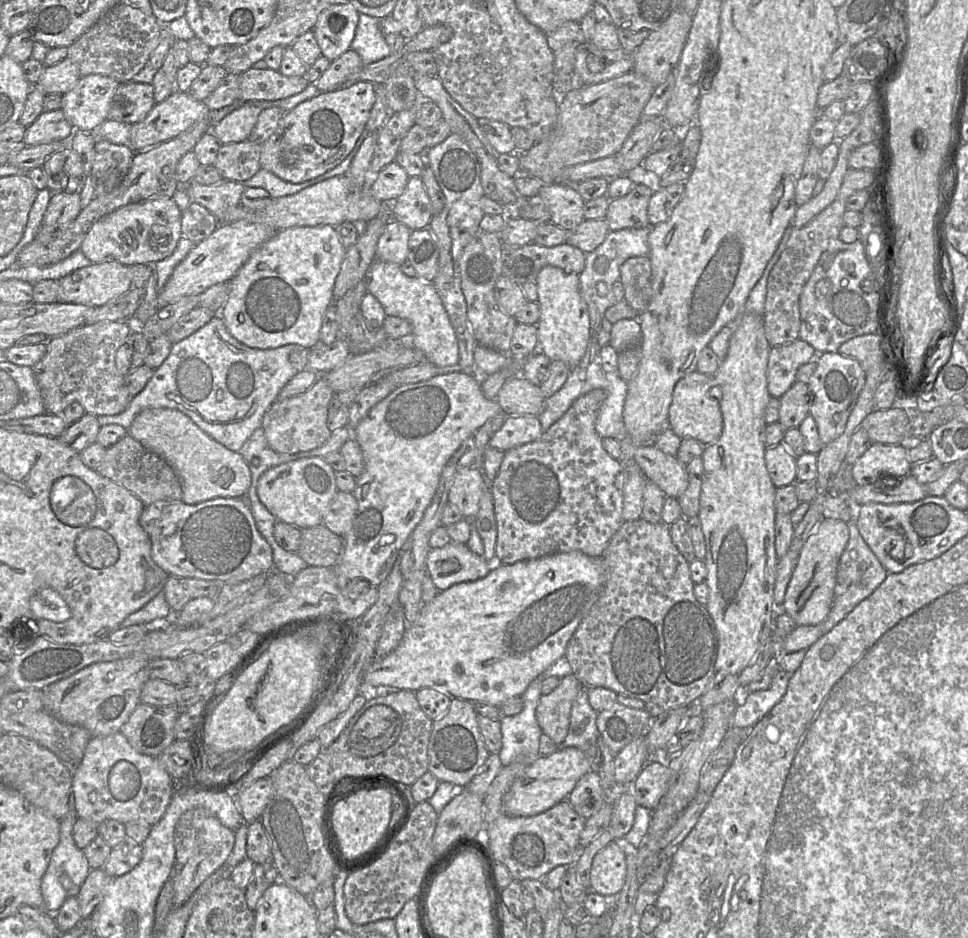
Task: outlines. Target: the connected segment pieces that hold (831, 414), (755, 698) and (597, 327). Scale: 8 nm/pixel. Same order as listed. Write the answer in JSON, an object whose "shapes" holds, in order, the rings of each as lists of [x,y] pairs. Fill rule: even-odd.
{"shapes":[[[[838,352],[818,353],[817,367],[807,383],[811,393],[809,414],[816,422],[824,445],[838,438],[844,431],[848,417],[865,385],[865,373],[860,363]]],[[[779,669],[765,690],[746,690],[745,702],[735,708],[732,727],[753,727],[760,721],[786,693],[790,675]]],[[[650,228],[642,229],[621,229],[618,231],[609,231],[605,240],[592,252],[586,254],[585,268],[579,274],[580,293],[587,304],[590,317],[590,333],[599,335],[602,328],[602,319],[605,316],[606,310],[617,304],[613,292],[613,285],[620,281],[620,267],[631,257],[648,256],[648,234]],[[599,282],[606,283],[608,293],[605,296],[600,296],[597,291]]]]}

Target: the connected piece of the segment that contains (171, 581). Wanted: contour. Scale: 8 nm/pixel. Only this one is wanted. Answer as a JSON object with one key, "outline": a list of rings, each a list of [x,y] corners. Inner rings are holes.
{"outline":[[[168,576],[162,591],[172,613],[178,613],[194,598],[215,598],[219,588],[213,580]]]}

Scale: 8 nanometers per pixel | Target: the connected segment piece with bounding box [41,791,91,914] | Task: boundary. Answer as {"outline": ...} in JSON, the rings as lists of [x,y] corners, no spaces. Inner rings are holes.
{"outline":[[[71,791],[69,796],[69,811],[60,819],[60,841],[52,853],[52,857],[41,882],[44,908],[52,914],[60,909],[68,897],[79,894],[83,883],[91,871],[84,850],[78,848],[73,838],[73,827],[77,819],[75,797]]]}

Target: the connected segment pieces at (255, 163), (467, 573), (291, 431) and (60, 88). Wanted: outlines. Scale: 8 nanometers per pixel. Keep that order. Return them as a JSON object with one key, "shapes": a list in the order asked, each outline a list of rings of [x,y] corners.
{"shapes":[[[[250,140],[221,144],[213,166],[223,180],[245,182],[260,169],[262,146]]],[[[453,541],[441,548],[430,549],[427,556],[427,569],[438,592],[461,582],[481,579],[490,572],[489,565],[484,556],[473,553],[467,544]]],[[[324,377],[307,391],[294,397],[276,399],[265,412],[262,426],[268,446],[279,453],[295,454],[322,446],[331,435],[328,428],[328,406],[334,395]]],[[[66,57],[54,65],[46,66],[35,85],[46,94],[65,94],[75,87],[81,77],[78,65]]]]}

